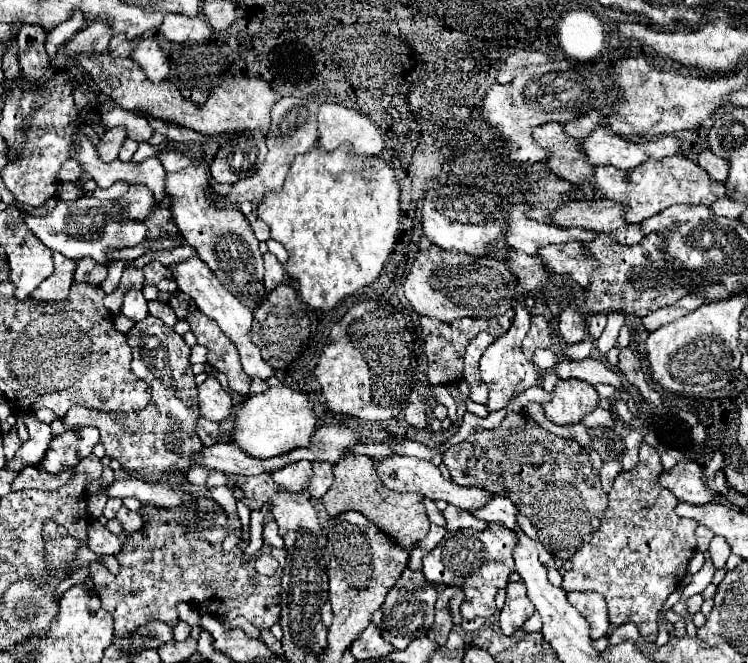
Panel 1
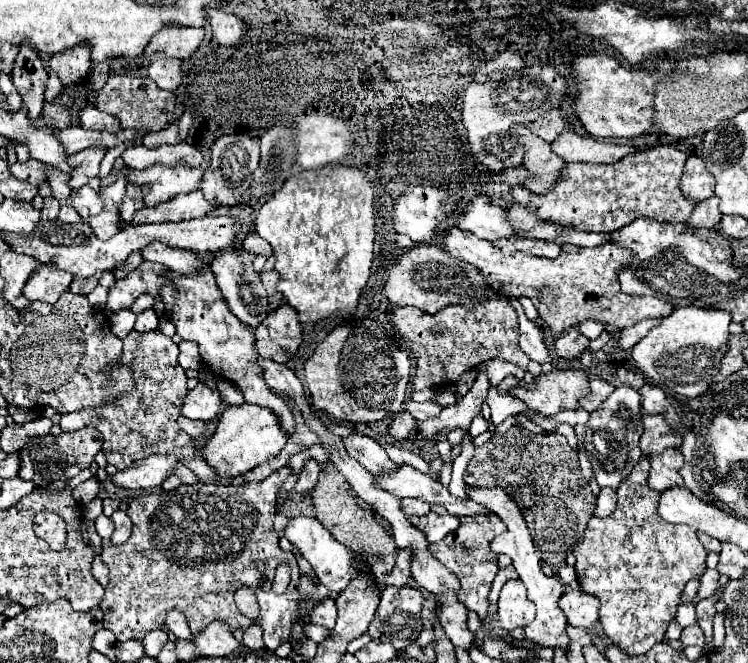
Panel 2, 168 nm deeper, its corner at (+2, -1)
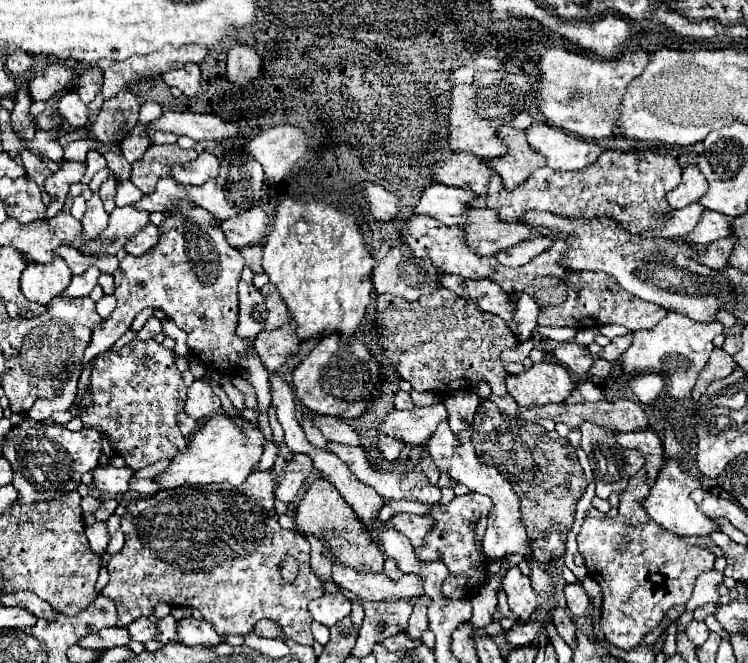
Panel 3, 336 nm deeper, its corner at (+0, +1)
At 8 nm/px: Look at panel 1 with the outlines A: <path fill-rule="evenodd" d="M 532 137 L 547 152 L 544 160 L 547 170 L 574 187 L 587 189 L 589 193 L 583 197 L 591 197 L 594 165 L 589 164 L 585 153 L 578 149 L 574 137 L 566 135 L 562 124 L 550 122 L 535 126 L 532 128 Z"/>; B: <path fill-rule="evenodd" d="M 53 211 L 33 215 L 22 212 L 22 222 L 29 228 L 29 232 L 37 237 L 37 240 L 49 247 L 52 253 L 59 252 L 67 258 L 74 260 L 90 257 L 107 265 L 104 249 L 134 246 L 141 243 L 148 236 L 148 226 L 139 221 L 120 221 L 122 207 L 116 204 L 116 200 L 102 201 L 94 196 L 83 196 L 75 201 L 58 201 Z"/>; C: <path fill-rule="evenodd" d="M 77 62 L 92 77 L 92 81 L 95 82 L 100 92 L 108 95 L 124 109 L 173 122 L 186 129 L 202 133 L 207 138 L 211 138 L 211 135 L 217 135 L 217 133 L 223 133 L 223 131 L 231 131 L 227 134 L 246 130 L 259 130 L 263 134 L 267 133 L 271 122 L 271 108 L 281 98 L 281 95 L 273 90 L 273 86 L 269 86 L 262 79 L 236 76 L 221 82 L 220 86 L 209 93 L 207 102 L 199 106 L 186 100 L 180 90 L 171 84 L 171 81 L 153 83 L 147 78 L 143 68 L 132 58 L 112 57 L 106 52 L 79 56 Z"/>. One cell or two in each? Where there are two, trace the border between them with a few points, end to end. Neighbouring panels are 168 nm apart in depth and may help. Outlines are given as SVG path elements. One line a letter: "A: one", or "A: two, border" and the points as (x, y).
A: one
B: one
C: one

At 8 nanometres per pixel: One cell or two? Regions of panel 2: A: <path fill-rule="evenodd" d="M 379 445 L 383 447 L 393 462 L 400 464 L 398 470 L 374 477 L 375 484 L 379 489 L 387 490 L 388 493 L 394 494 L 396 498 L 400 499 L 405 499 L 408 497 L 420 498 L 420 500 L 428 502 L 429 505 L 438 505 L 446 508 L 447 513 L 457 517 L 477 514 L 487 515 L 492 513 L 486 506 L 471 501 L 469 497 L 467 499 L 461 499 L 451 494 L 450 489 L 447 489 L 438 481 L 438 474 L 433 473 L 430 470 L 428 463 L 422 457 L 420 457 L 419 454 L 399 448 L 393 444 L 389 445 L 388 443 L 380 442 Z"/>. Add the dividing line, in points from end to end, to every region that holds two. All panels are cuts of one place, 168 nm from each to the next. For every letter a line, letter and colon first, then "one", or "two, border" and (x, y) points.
A: two, border (400, 465), (408, 464), (437, 481)

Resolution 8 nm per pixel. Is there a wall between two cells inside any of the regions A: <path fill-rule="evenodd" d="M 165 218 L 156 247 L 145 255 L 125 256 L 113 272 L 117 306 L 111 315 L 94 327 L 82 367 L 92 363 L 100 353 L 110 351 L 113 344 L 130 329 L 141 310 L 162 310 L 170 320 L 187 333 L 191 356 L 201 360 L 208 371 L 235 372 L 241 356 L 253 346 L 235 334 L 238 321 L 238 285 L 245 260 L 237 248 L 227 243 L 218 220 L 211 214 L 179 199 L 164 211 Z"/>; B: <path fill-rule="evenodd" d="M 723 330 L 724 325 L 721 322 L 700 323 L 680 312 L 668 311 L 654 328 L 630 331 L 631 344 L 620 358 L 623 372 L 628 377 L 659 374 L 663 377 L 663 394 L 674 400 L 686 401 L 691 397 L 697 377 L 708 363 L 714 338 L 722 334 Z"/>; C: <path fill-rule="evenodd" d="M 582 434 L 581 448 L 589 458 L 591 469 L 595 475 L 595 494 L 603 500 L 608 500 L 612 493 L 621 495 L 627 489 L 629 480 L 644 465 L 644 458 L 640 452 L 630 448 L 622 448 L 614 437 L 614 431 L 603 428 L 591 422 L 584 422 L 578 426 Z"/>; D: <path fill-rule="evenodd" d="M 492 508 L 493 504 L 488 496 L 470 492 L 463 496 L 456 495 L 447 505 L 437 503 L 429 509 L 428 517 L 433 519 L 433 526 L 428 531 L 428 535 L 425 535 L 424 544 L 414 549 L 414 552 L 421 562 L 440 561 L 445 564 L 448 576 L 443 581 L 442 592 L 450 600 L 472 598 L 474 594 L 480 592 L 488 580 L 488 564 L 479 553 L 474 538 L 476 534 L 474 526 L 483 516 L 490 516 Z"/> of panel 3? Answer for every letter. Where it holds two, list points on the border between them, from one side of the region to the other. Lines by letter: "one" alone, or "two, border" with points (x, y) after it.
A: one
B: one
C: one
D: one

